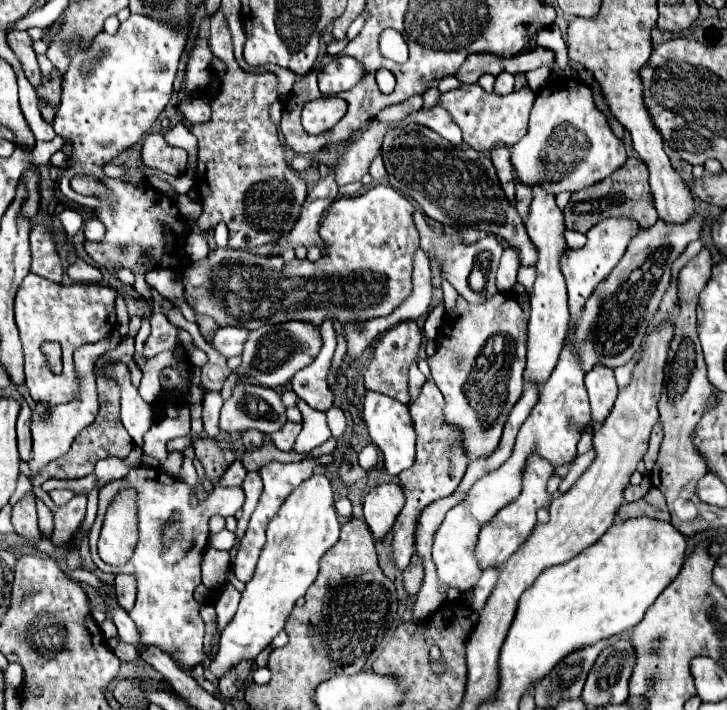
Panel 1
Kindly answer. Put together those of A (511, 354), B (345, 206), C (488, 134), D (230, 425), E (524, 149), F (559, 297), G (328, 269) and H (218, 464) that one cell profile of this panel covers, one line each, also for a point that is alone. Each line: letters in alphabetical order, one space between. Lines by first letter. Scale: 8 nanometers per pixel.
A
B G
C
D
E
F
H

